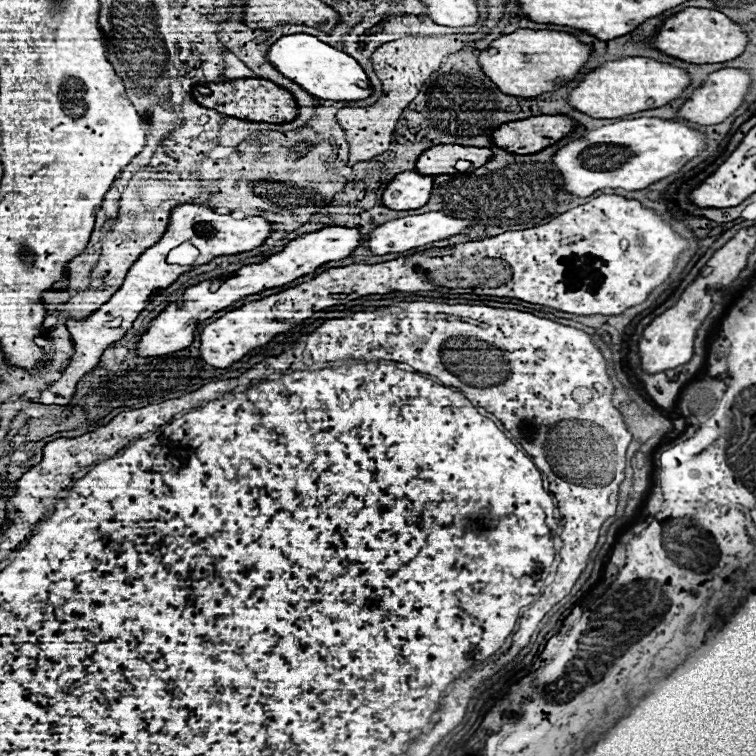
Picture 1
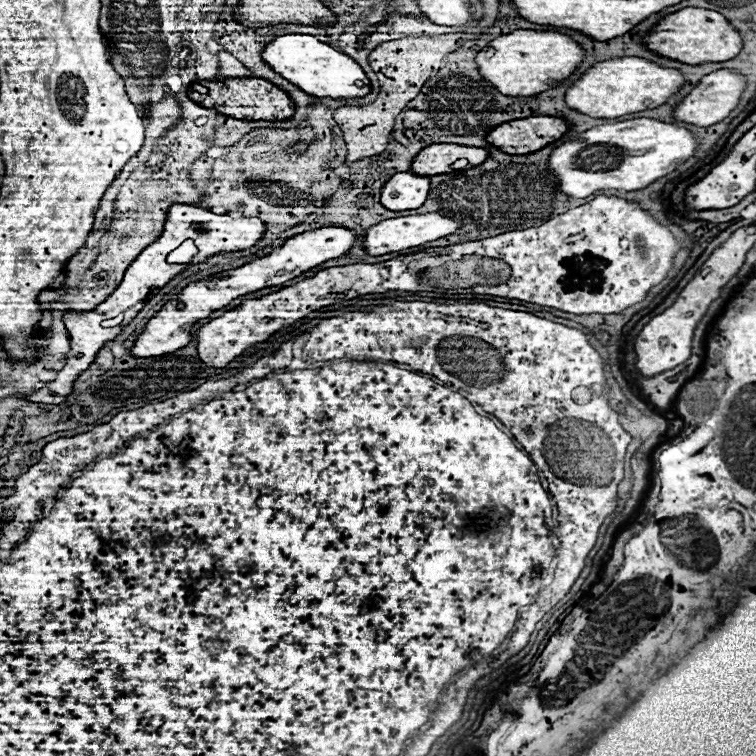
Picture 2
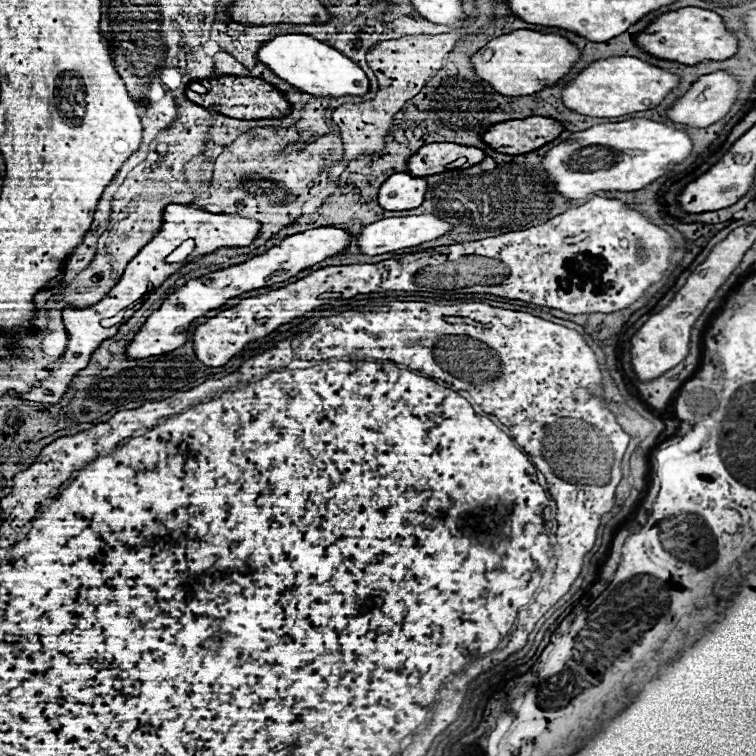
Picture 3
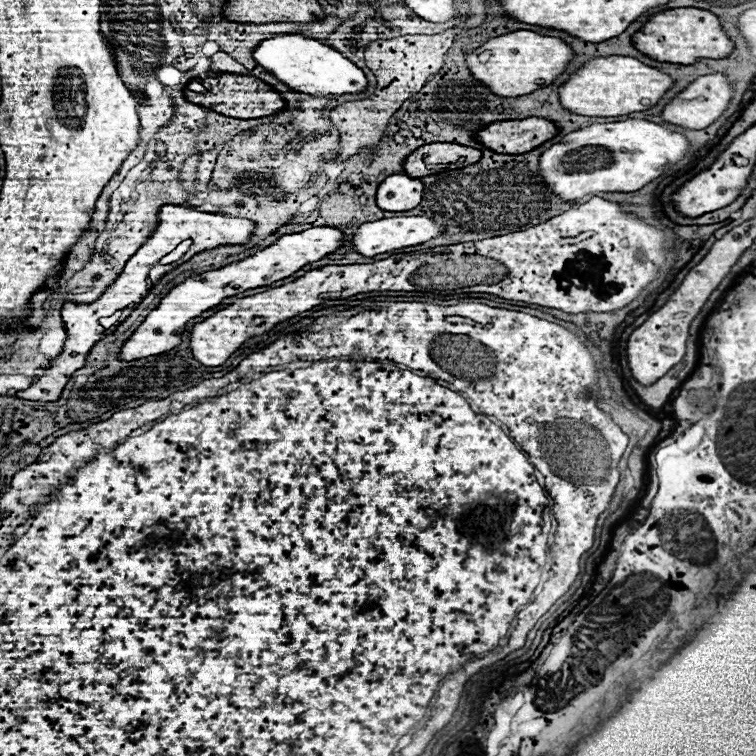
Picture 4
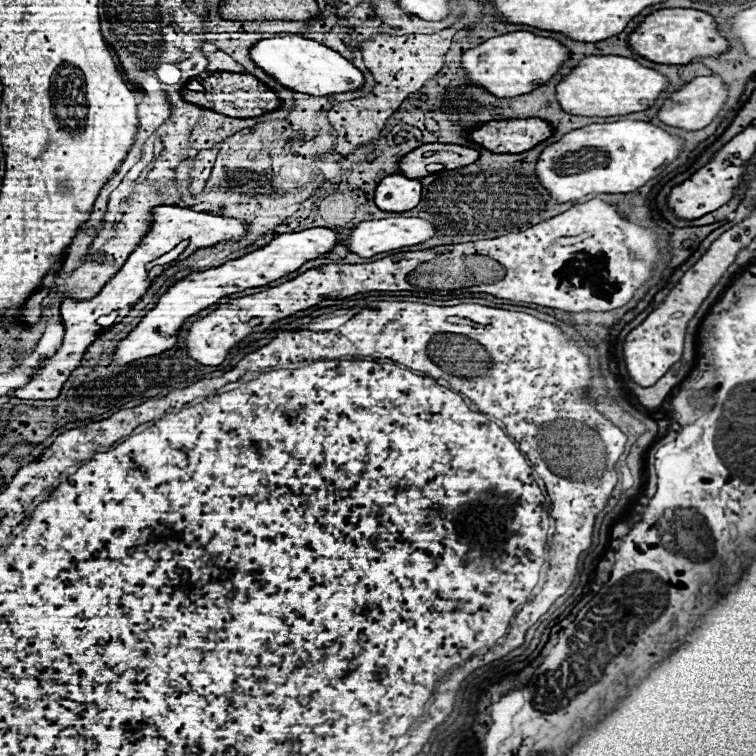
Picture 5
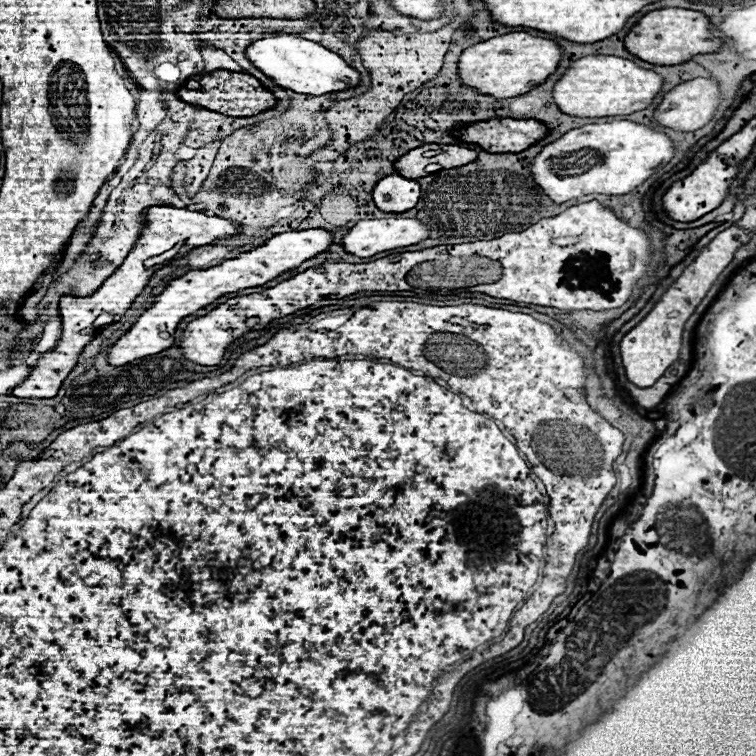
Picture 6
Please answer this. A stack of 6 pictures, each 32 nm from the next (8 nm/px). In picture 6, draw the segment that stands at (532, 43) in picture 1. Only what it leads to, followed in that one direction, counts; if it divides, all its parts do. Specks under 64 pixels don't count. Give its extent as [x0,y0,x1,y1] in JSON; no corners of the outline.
[458,32,562,98]

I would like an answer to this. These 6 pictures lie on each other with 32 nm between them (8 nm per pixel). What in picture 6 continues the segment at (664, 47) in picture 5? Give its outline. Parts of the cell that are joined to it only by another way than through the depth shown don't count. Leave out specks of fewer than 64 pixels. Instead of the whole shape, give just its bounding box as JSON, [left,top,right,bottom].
[624,8,724,66]

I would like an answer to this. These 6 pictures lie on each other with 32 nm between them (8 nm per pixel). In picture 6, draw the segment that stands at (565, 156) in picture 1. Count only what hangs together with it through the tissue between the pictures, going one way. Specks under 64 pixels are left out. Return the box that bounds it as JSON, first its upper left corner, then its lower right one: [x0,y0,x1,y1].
[530,120,674,204]

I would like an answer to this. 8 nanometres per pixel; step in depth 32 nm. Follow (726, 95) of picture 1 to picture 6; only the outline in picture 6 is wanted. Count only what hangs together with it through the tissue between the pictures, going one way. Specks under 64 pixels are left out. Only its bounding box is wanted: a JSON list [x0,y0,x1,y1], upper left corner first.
[652,80,722,132]

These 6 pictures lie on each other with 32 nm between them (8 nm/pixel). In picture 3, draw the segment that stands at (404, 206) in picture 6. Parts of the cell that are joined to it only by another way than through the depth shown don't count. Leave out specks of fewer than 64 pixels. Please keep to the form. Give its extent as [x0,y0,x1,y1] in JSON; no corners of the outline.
[378,172,426,212]

